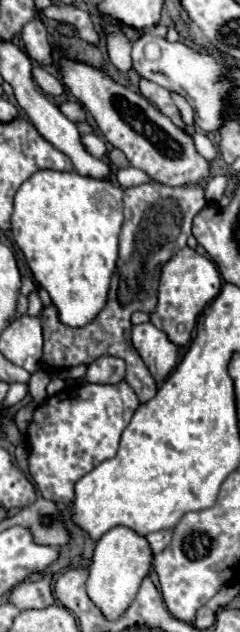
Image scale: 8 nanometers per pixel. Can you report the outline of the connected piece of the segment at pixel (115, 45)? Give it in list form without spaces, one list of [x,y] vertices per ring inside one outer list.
[[[114,21],[106,23],[106,29],[108,29],[108,55],[110,55],[110,61],[116,65],[118,71],[122,71],[122,73],[130,71],[132,69],[132,61],[130,61],[132,45],[120,33],[120,29],[114,25]]]

